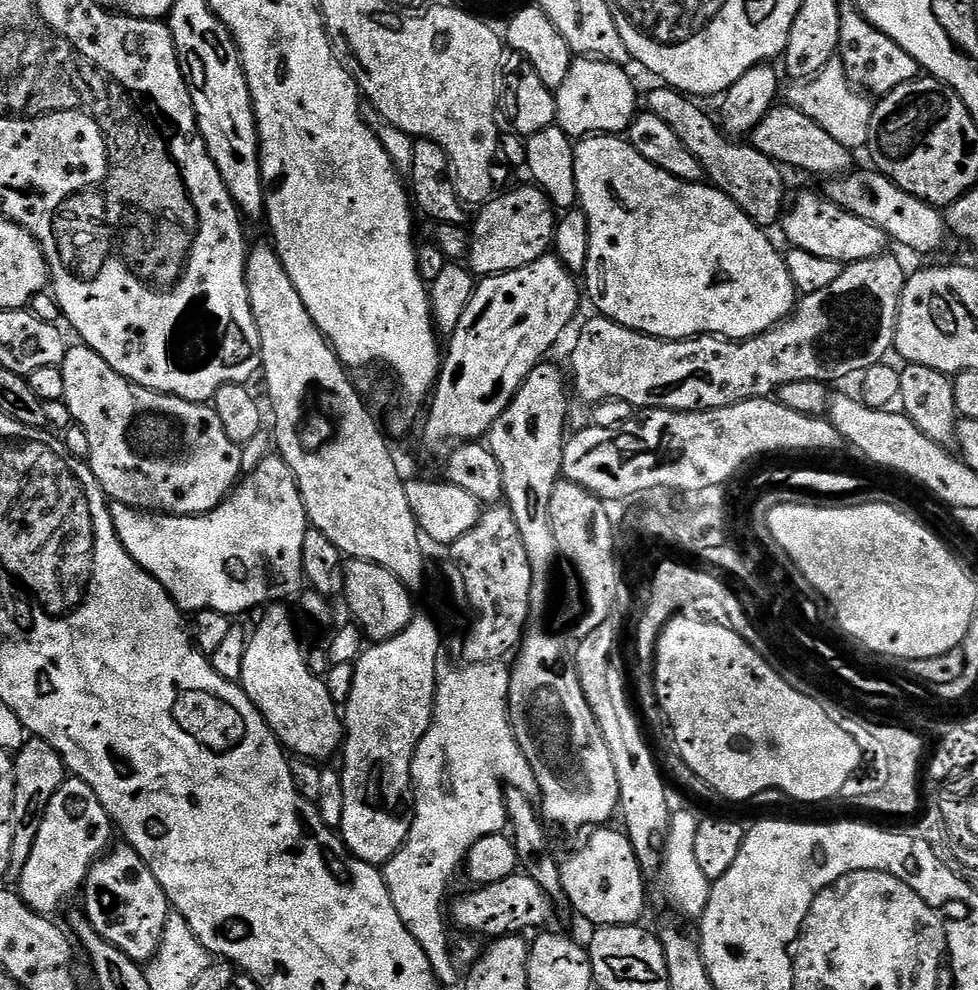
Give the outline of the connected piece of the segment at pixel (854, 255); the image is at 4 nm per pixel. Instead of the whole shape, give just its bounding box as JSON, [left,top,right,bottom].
[783,191,890,266]

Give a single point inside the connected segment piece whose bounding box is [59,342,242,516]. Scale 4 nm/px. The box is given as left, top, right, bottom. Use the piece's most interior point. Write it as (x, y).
(158, 453)

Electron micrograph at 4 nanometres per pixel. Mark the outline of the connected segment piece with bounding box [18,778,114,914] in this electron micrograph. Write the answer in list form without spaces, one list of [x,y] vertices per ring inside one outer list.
[[[75,778],[65,779],[58,794],[50,798],[50,806],[46,806],[42,826],[38,826],[38,838],[34,838],[34,850],[30,850],[30,858],[26,858],[26,866],[18,881],[18,895],[35,912],[56,914],[52,912],[58,911],[75,892],[77,895],[83,889],[84,879],[88,876],[93,862],[100,859],[113,843],[112,832],[114,836],[114,825],[110,814],[106,814],[106,806],[98,802],[91,786]]]

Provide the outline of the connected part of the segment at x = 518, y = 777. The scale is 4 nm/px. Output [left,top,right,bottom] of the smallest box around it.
[382,660,540,958]

